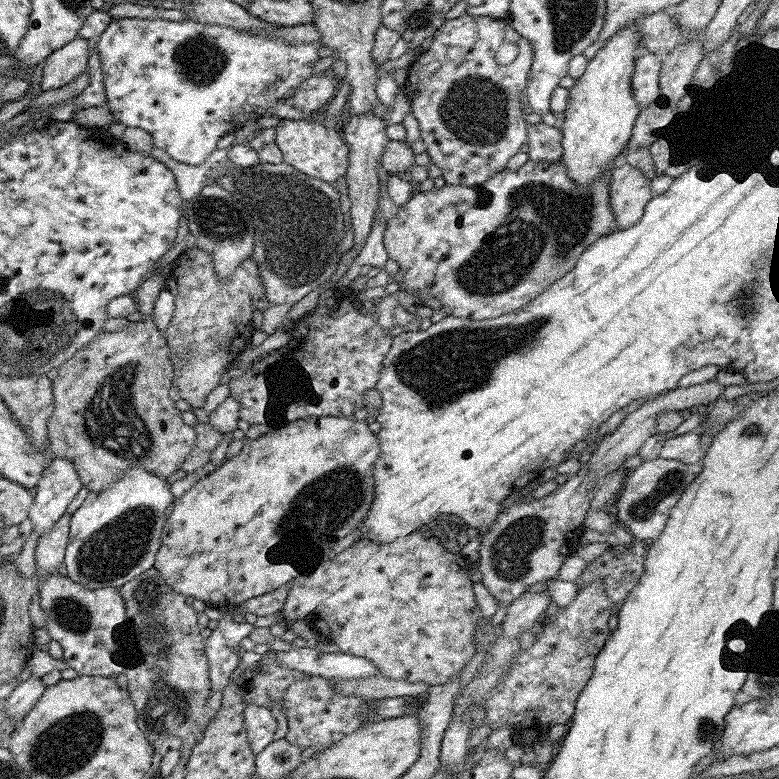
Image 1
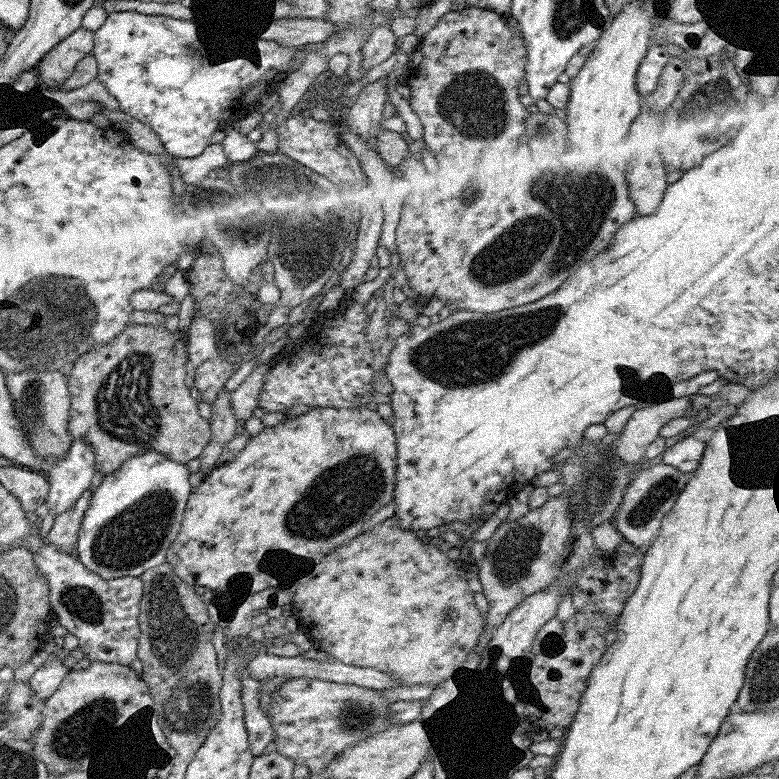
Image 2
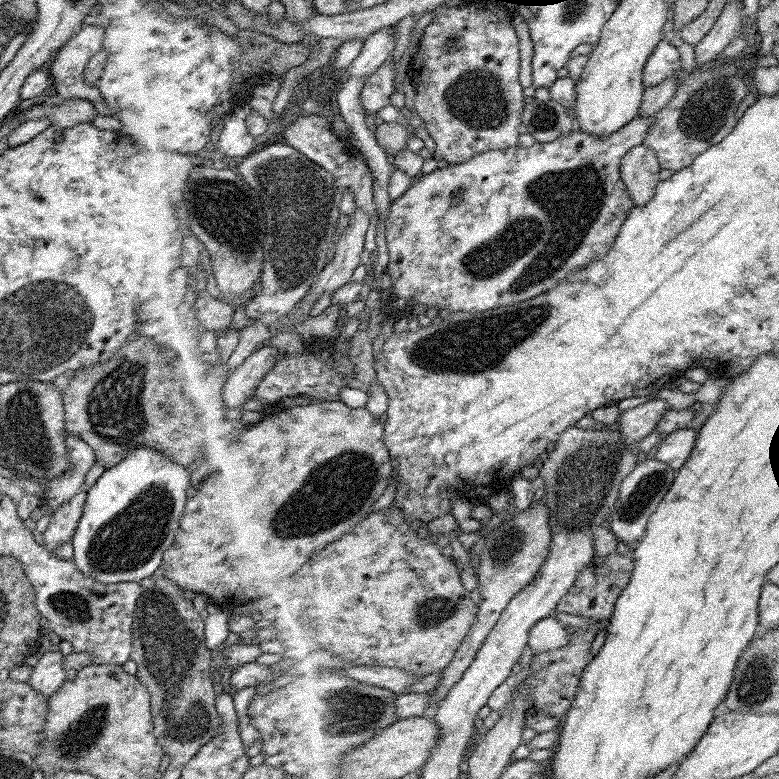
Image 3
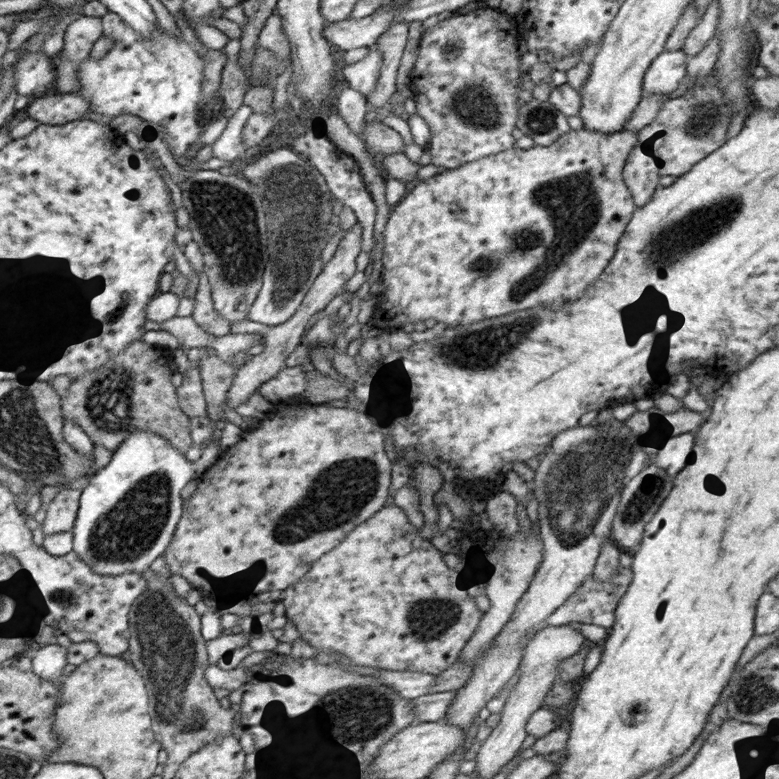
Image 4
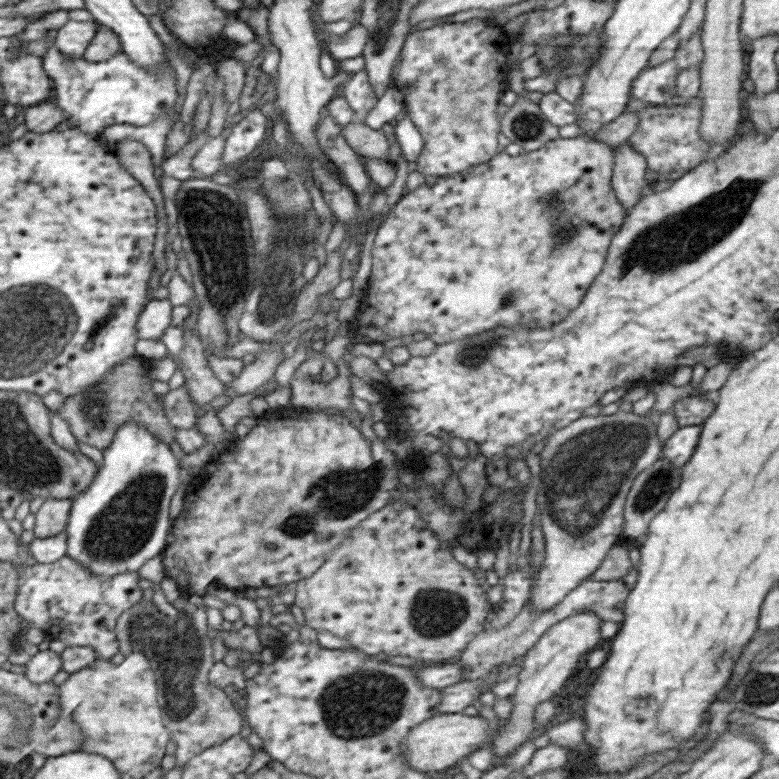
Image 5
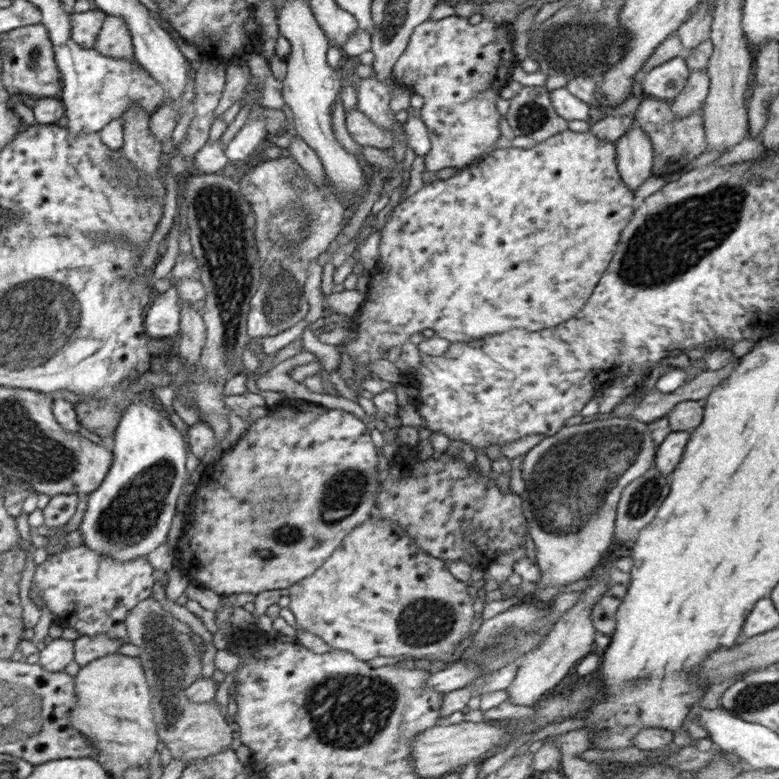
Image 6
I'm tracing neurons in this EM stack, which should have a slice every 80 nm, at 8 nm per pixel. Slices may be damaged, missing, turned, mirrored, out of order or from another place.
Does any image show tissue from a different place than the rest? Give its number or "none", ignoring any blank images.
none

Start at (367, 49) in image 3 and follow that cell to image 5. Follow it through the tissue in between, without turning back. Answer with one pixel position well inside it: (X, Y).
(358, 92)

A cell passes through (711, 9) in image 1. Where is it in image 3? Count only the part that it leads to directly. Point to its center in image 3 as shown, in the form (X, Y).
(692, 2)

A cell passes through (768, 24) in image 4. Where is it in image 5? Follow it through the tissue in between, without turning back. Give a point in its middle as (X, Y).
(763, 67)

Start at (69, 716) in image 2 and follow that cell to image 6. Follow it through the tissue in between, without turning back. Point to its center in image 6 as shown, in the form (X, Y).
(114, 711)

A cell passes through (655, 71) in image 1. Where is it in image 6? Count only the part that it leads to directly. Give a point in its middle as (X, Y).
(666, 83)

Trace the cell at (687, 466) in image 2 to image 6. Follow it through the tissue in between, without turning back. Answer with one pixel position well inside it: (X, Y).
(669, 452)

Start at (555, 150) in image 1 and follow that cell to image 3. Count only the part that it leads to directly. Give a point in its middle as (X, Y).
(546, 121)

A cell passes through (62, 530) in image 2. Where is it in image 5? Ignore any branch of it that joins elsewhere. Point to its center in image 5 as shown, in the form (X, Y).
(53, 517)

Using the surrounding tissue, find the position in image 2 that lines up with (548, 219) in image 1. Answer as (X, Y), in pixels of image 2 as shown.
(563, 210)

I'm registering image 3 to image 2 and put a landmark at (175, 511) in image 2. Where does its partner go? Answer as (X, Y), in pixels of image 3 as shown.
(169, 517)

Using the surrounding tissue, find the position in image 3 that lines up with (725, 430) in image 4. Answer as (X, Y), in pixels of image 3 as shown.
(724, 425)

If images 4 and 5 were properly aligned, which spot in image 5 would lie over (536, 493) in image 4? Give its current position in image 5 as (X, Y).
(545, 486)

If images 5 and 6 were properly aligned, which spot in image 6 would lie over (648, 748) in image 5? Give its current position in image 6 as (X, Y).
(639, 755)

